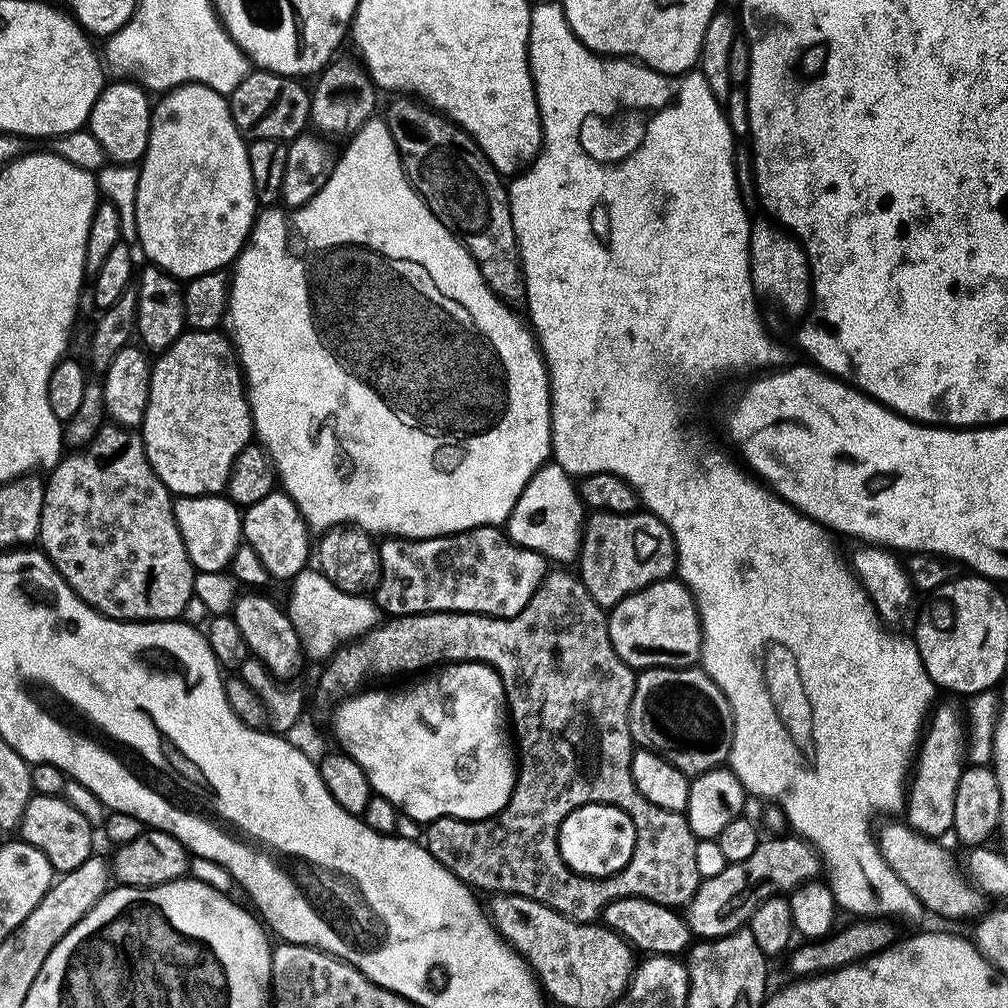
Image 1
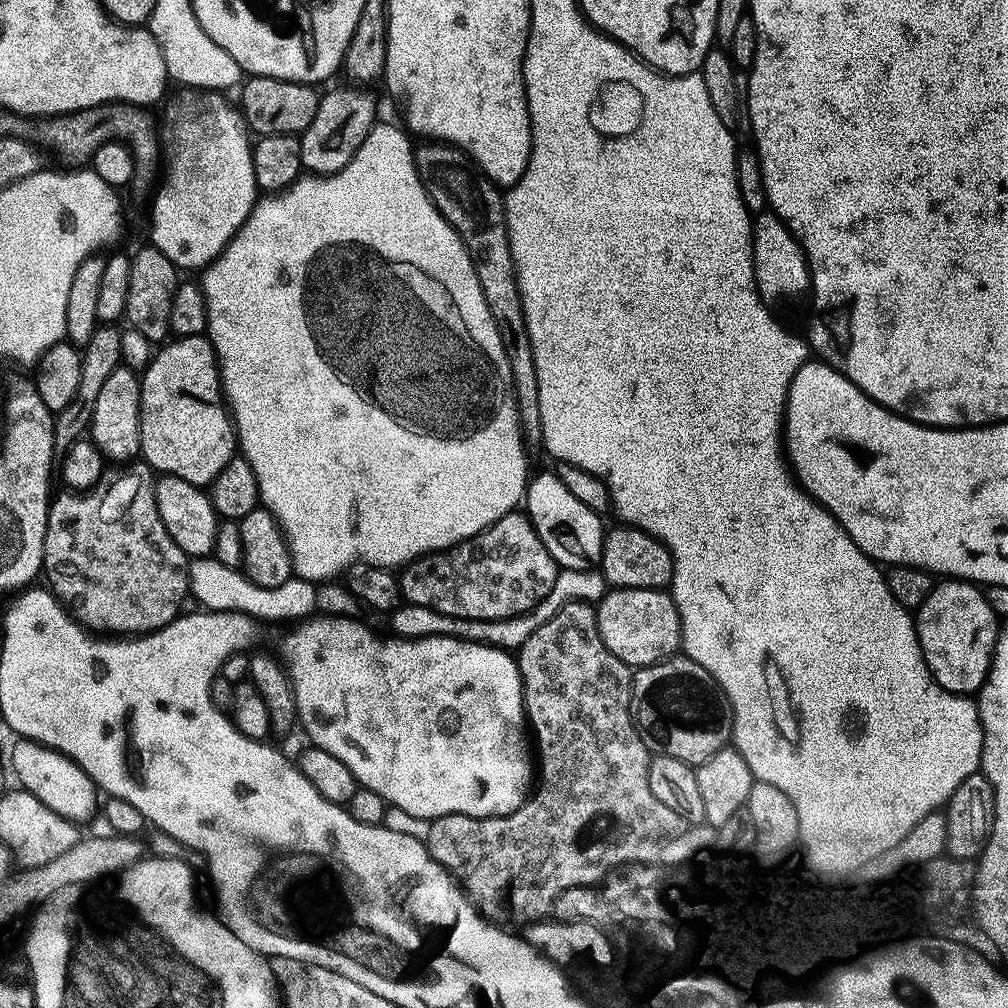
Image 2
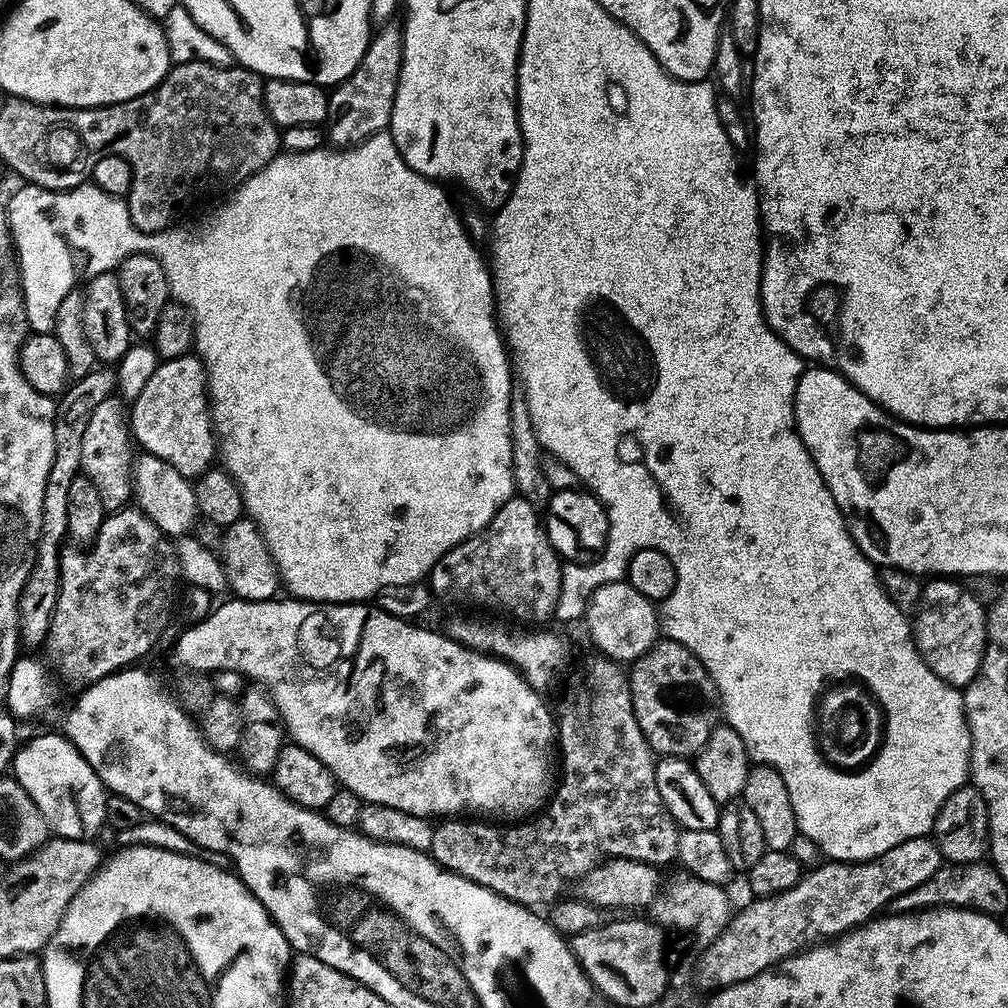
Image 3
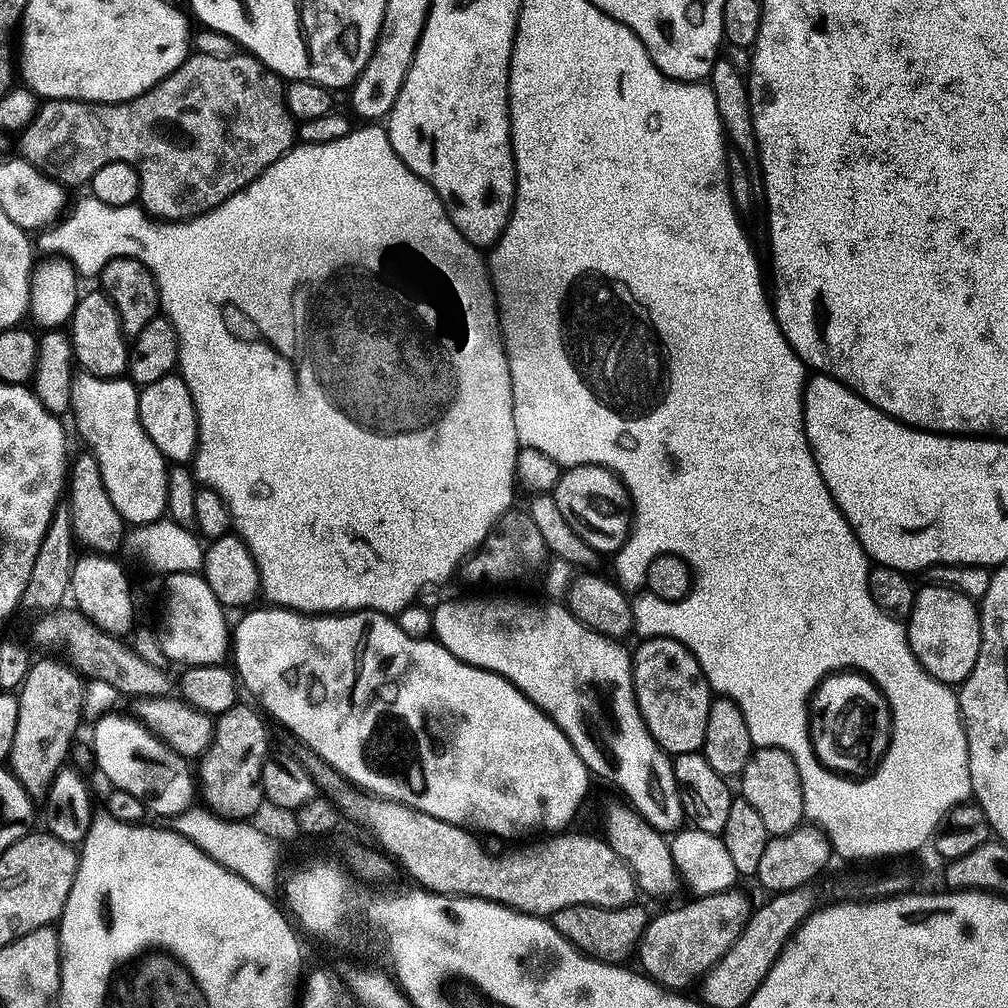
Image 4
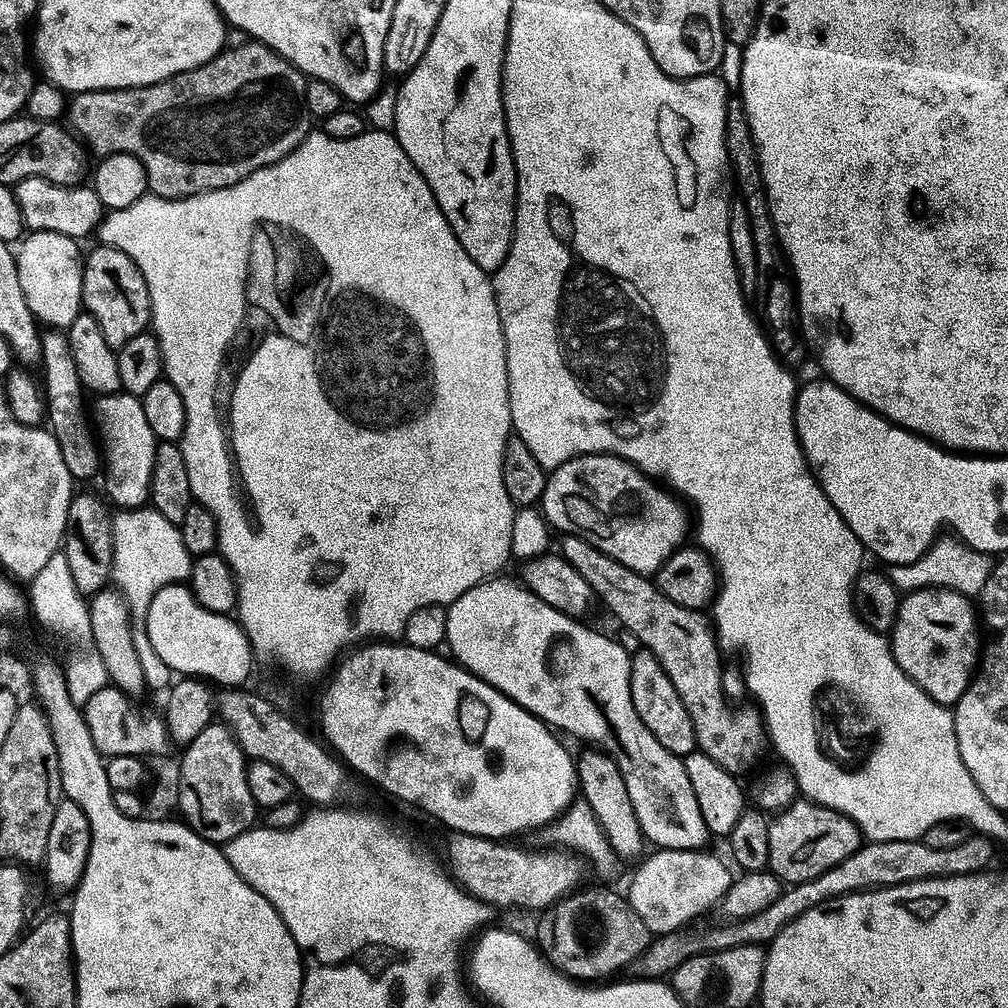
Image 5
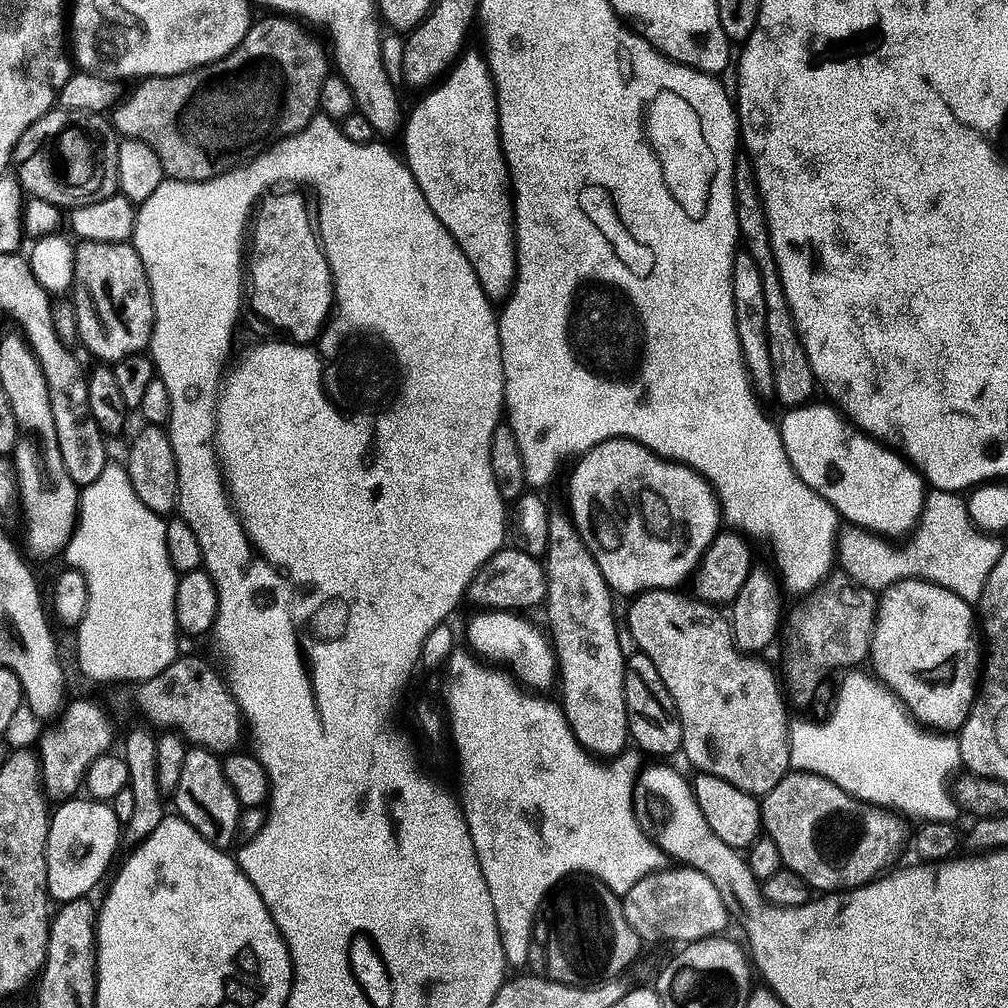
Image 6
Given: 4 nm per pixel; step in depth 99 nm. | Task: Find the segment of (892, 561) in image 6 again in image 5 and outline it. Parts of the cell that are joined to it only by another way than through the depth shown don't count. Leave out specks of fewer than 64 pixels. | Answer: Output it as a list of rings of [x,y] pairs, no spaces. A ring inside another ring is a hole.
[[[958,538],[937,539],[932,549],[921,560],[913,564],[902,564],[891,569],[892,583],[901,594],[920,592],[923,588],[949,588],[969,598],[978,598],[990,582],[994,560],[987,552],[974,550],[969,544],[963,544]]]

